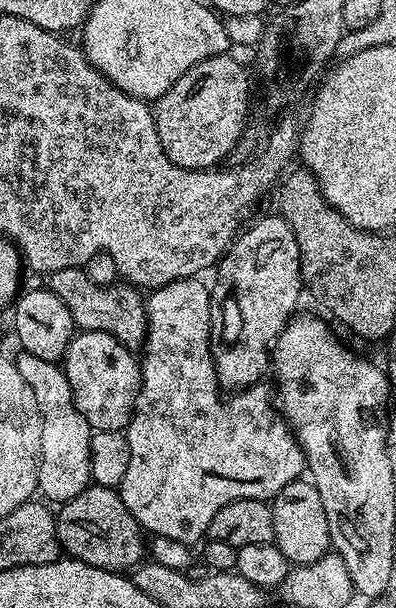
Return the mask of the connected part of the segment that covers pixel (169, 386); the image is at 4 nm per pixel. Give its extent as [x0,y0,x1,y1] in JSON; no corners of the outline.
[118,277,306,544]

